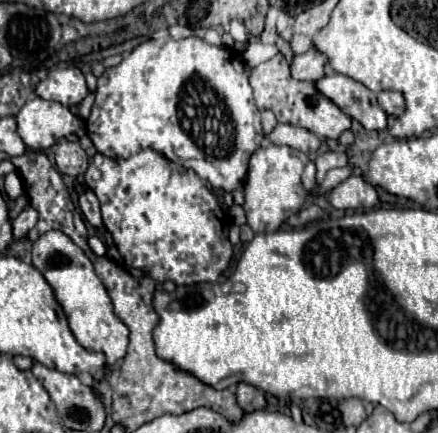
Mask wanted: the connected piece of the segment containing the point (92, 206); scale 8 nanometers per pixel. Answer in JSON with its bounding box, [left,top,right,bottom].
[78,191,108,237]

